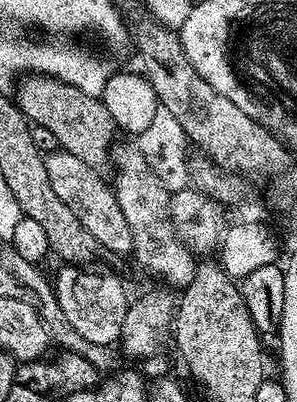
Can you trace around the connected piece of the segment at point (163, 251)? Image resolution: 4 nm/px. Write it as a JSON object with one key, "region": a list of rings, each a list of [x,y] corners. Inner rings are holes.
{"region":[[[129,141],[124,147],[116,146],[113,151],[113,167],[115,163],[115,179],[113,178],[113,190],[117,201],[121,205],[121,213],[125,213],[125,221],[129,221],[133,233],[133,256],[151,275],[156,275],[156,280],[162,281],[168,288],[182,289],[193,281],[193,273],[197,266],[195,252],[186,247],[182,239],[175,232],[171,224],[171,192],[167,191],[156,173],[153,173],[145,157],[140,153],[134,142]]]}

